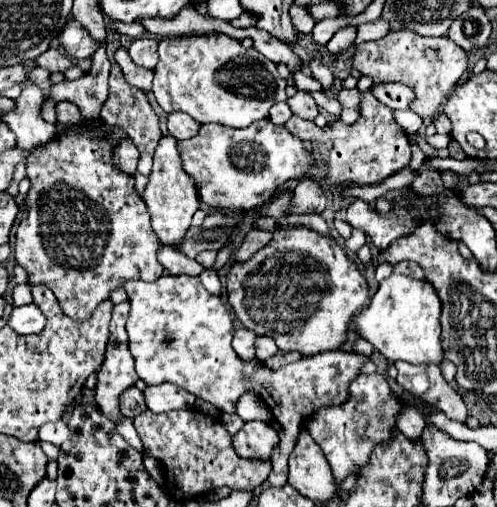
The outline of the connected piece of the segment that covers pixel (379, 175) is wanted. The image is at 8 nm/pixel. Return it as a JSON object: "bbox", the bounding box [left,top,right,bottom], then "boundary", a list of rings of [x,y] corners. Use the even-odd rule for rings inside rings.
{"bbox":[285,90,411,186],"boundary":[[[371,90],[361,94],[361,116],[351,126],[337,120],[337,122],[325,126],[323,130],[317,130],[313,126],[311,128],[313,132],[309,132],[309,122],[299,120],[297,116],[293,116],[285,126],[289,132],[297,134],[301,140],[307,140],[307,136],[309,136],[311,140],[321,140],[321,142],[333,144],[333,150],[329,156],[329,170],[327,170],[327,182],[331,186],[335,186],[335,184],[337,186],[339,184],[359,184],[359,186],[379,184],[387,176],[403,170],[411,158],[411,146],[409,146],[409,140],[407,140],[403,128],[393,120],[391,108],[377,102],[377,98],[373,98]]]}

